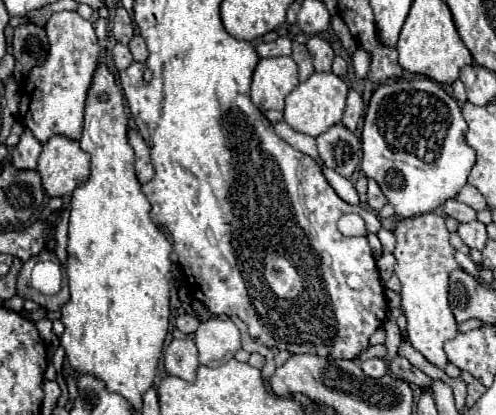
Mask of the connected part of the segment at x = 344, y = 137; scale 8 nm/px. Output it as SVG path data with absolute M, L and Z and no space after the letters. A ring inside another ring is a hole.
M335 124L327 132L319 134L315 140L325 166L337 170L345 178L351 178L351 174L359 166L359 138L343 124Z

